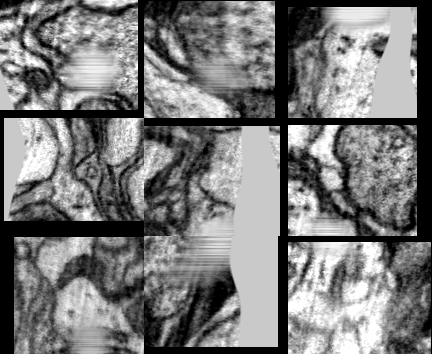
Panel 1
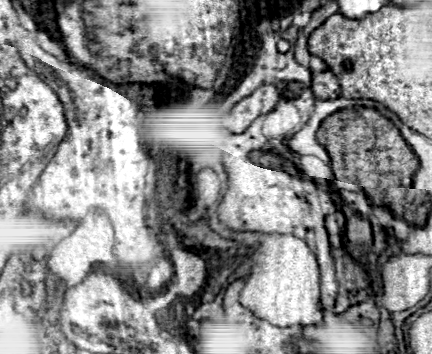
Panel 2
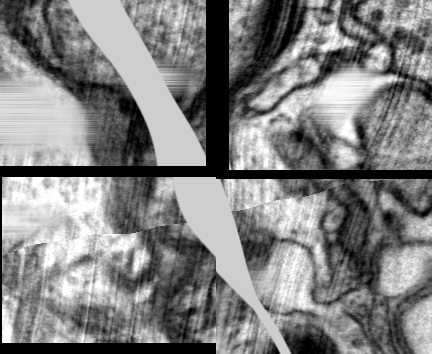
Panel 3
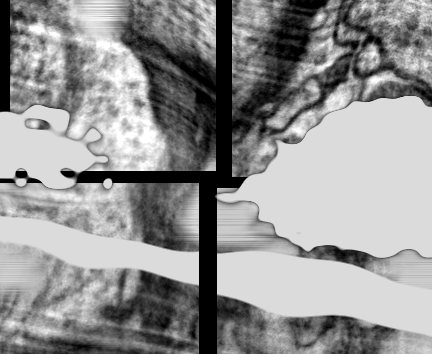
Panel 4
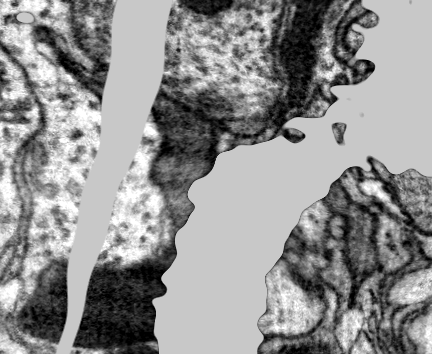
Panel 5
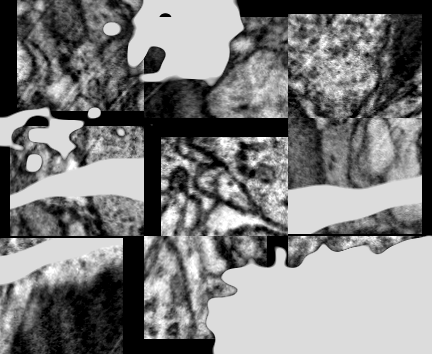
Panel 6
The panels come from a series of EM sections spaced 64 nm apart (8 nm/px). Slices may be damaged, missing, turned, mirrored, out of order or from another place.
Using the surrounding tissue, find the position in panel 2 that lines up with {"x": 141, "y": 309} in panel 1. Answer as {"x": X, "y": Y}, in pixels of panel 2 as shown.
{"x": 170, "y": 316}

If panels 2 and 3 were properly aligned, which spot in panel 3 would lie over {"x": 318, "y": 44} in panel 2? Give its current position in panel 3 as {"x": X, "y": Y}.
{"x": 368, "y": 16}

